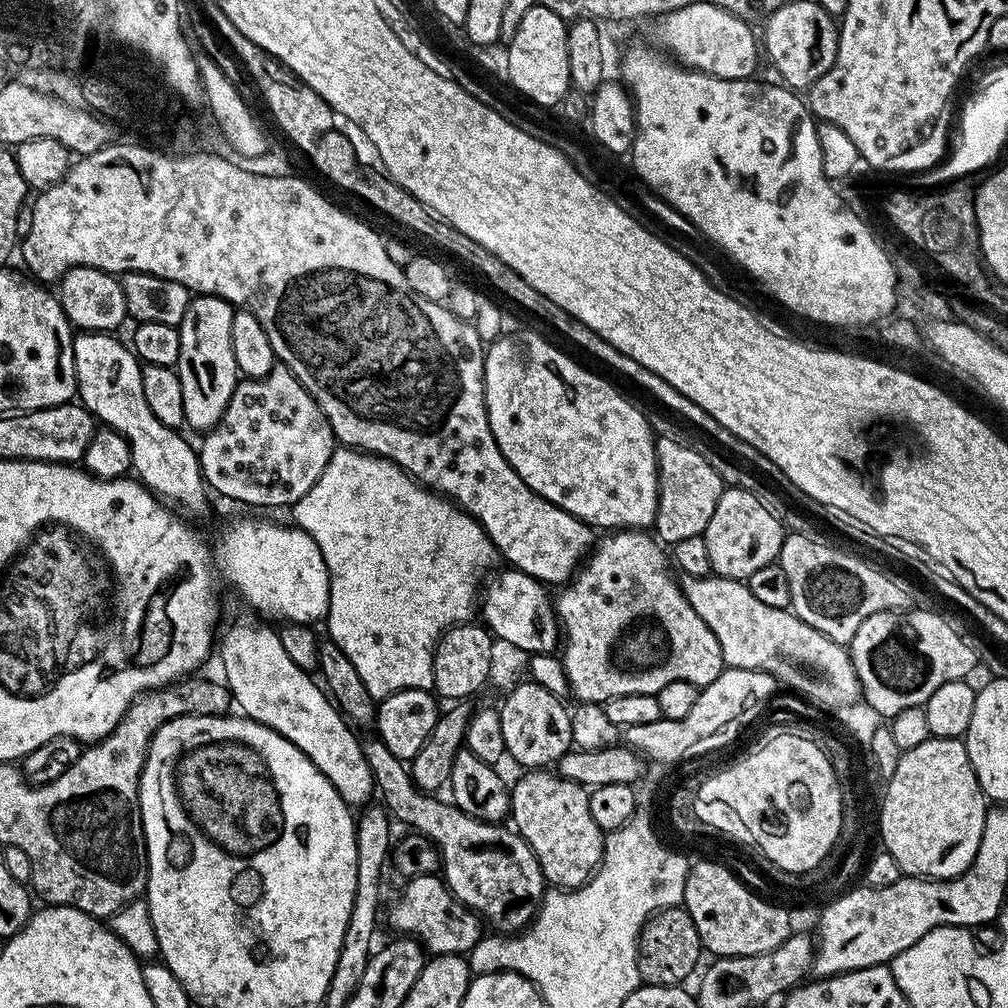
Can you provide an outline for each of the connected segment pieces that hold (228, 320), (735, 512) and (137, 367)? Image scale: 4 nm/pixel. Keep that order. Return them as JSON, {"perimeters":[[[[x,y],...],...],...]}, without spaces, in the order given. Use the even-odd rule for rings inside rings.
{"perimeters":[[[[195,295],[188,303],[183,322],[178,326],[181,353],[175,370],[182,383],[184,421],[187,427],[205,432],[225,412],[240,375],[231,345],[231,327],[235,307],[217,296]]],[[[725,487],[722,498],[718,498],[718,506],[714,506],[714,514],[703,535],[715,575],[725,576],[731,580],[747,581],[748,576],[754,574],[754,570],[762,570],[762,566],[773,563],[779,557],[786,528],[781,520],[775,517],[771,507],[767,503],[764,505],[762,500],[759,495],[736,487]]],[[[87,330],[73,335],[72,353],[74,354],[76,392],[79,403],[83,404],[101,425],[113,428],[115,432],[128,439],[132,455],[132,472],[138,477],[139,483],[159,497],[161,501],[175,506],[185,517],[204,516],[208,512],[210,489],[204,482],[197,449],[193,445],[191,448],[180,437],[181,433],[177,429],[168,428],[162,422],[158,422],[158,418],[154,418],[154,412],[146,403],[146,394],[142,394],[142,365],[136,359],[136,354],[131,347],[125,341],[123,344],[118,337],[119,335],[111,332],[89,332]]]]}

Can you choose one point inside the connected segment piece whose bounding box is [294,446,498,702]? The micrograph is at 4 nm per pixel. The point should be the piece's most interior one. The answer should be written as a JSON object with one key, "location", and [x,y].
{"location":[404,562]}

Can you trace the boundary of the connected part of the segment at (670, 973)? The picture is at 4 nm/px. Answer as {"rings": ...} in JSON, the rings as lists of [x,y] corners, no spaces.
{"rings":[[[683,906],[662,908],[653,912],[642,926],[640,937],[636,943],[636,961],[638,974],[644,984],[654,986],[680,986],[684,979],[697,971],[696,963],[700,960],[702,945],[700,935],[694,926],[694,918]]]}

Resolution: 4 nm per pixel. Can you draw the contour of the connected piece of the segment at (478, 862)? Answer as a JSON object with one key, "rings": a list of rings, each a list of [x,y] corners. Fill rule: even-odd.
{"rings":[[[379,738],[364,740],[362,747],[364,757],[372,771],[372,783],[384,795],[383,807],[397,821],[401,820],[411,831],[420,833],[421,836],[430,838],[436,843],[436,848],[440,852],[440,866],[442,869],[442,879],[447,884],[448,889],[465,904],[472,909],[477,916],[488,920],[493,924],[495,931],[500,934],[516,934],[528,927],[536,918],[536,911],[540,908],[540,900],[546,891],[546,881],[540,863],[535,854],[530,850],[530,846],[520,837],[520,833],[511,827],[504,828],[503,823],[488,824],[485,820],[475,820],[472,816],[467,816],[461,808],[456,807],[451,802],[436,800],[435,795],[425,794],[412,783],[412,773],[406,767],[405,761],[394,758],[390,750]]]}

